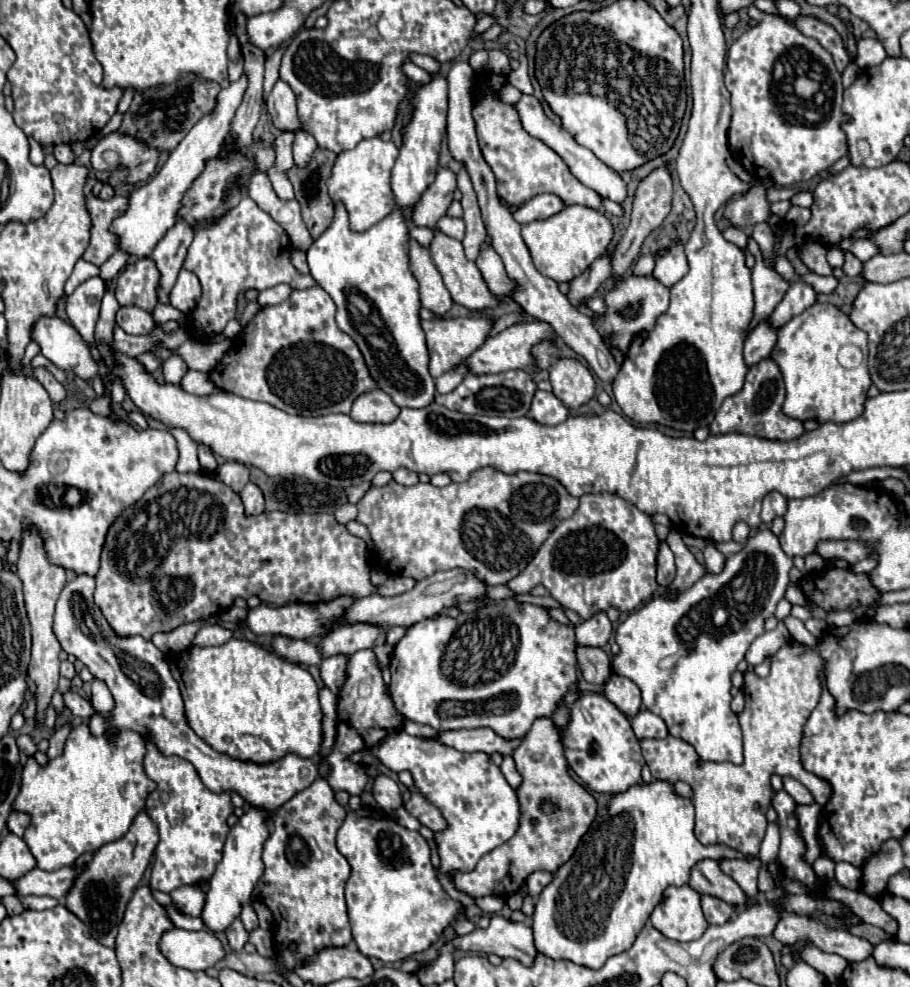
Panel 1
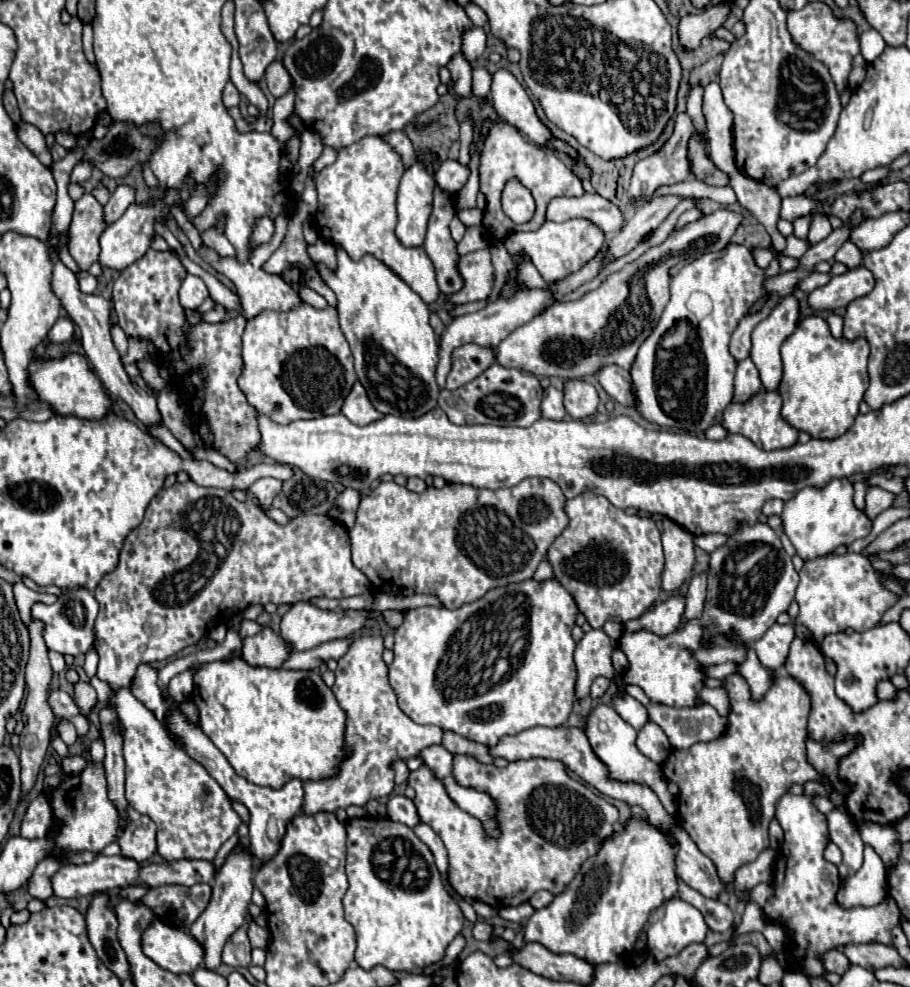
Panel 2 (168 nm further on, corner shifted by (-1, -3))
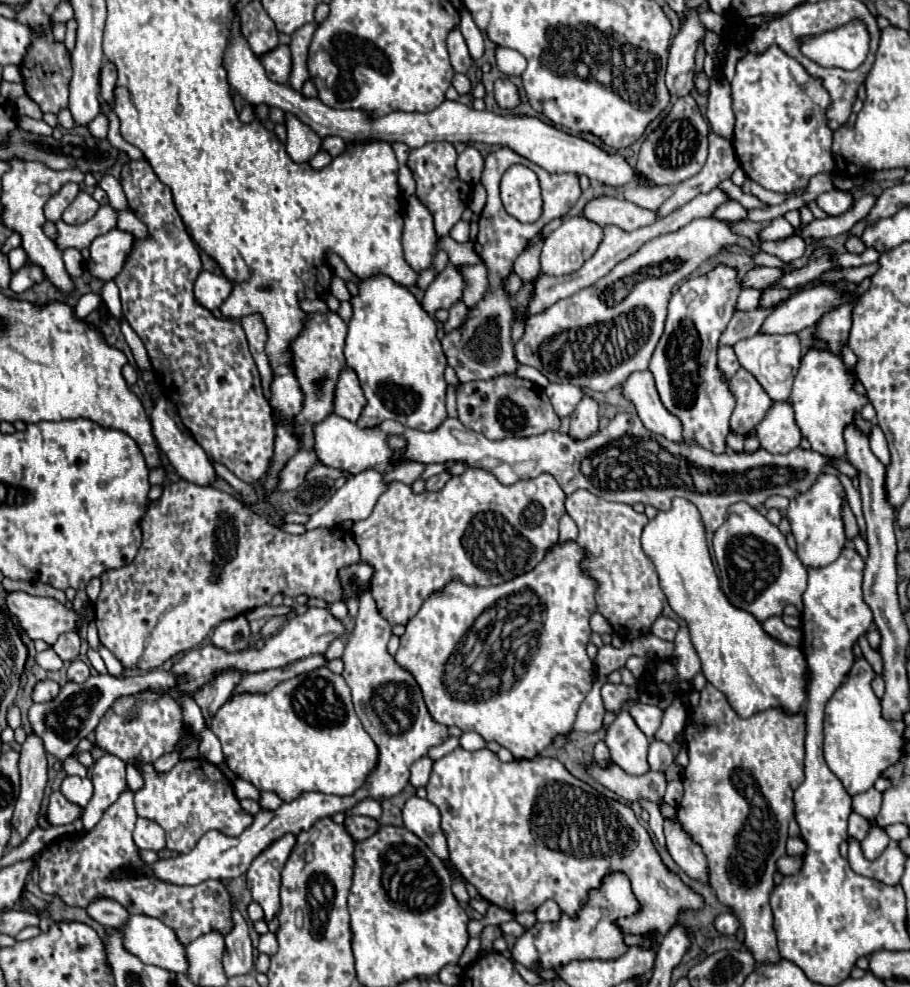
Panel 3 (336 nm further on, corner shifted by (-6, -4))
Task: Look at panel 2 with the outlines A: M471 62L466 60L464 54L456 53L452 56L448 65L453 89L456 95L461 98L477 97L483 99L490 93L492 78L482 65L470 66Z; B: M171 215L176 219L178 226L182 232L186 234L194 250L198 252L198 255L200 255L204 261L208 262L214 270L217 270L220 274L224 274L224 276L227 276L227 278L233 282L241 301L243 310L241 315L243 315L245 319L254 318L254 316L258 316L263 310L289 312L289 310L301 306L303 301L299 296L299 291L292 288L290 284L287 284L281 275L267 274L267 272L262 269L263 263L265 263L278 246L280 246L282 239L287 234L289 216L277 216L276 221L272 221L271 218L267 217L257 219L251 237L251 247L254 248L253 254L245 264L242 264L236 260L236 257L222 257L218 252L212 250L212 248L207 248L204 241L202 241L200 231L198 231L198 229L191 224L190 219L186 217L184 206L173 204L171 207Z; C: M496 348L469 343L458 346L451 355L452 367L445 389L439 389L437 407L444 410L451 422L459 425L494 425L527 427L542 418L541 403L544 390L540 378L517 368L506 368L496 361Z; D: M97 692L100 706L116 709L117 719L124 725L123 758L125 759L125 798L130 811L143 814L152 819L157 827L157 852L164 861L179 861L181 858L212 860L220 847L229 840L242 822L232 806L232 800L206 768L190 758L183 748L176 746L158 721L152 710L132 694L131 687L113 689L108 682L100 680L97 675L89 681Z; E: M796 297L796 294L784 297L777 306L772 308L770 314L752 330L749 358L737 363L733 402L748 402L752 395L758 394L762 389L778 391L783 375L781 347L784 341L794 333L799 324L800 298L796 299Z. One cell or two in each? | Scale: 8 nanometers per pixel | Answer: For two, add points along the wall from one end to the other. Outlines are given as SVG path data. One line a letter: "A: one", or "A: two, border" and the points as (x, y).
A: two, border (473, 67), (471, 76), (471, 94), (473, 96)
B: two, border (275, 221), (271, 238), (254, 248)
C: two, border (496, 361), (470, 381), (454, 389), (445, 389)
D: one
E: two, border (749, 356), (757, 370), (763, 388)

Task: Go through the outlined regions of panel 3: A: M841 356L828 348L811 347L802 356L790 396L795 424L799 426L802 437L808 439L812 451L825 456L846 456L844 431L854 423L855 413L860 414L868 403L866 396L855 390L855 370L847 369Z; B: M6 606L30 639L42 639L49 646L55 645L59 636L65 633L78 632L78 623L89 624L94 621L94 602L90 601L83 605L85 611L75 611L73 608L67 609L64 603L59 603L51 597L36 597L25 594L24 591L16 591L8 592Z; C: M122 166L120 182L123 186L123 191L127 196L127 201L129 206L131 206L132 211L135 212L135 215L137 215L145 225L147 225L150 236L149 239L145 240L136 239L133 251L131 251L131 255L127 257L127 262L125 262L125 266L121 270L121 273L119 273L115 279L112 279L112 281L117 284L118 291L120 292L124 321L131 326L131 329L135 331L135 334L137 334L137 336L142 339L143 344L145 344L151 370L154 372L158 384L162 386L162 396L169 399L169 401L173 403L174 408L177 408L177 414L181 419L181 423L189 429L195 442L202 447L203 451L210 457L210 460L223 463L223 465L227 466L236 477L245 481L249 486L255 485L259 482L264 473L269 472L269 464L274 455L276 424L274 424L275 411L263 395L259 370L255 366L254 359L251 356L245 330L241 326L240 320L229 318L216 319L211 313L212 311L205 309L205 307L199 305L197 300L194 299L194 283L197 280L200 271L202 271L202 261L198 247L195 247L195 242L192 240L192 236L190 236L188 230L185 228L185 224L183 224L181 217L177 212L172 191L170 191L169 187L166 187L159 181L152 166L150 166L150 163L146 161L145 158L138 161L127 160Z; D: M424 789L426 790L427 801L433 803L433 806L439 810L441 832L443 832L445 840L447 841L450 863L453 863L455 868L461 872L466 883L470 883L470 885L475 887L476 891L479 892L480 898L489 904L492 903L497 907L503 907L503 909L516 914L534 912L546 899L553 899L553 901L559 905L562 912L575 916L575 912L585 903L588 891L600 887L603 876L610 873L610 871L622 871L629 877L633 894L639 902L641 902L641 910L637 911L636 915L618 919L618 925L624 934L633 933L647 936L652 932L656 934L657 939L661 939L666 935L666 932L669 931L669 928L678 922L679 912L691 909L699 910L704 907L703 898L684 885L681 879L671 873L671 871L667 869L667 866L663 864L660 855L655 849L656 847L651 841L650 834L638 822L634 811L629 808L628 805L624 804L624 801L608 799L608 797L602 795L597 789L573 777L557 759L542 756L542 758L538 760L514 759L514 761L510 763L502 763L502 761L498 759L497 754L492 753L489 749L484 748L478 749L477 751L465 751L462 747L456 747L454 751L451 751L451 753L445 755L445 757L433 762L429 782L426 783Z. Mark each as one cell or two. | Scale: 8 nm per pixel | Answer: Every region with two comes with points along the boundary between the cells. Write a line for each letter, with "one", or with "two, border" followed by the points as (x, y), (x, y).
A: one
B: one
C: one
D: one

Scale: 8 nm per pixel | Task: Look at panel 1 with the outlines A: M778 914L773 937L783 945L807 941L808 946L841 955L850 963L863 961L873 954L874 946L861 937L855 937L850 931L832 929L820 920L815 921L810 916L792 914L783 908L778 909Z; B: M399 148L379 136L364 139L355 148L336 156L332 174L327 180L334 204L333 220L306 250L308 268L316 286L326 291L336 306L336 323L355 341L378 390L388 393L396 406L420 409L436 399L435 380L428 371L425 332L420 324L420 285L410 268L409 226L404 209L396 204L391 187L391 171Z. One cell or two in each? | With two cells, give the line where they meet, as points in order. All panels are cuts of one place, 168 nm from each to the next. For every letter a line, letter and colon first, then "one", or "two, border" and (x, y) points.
A: one
B: two, border (333, 203), (340, 201), (343, 204), (352, 230), (368, 228), (383, 218), (395, 203)

